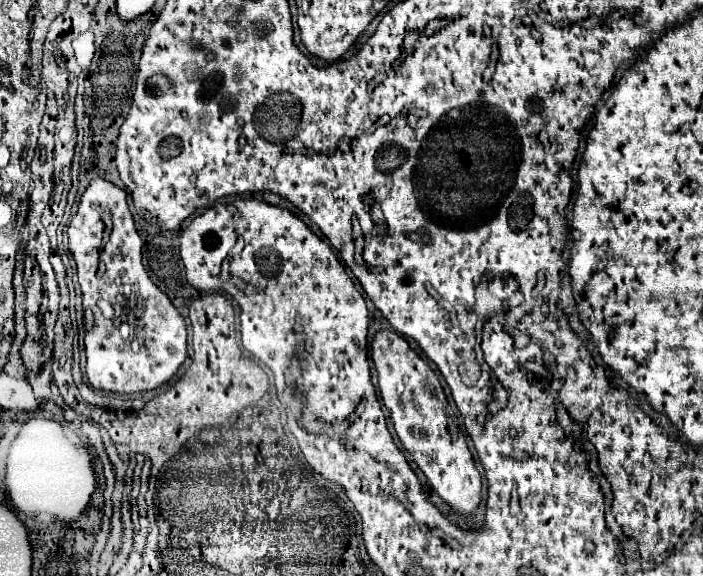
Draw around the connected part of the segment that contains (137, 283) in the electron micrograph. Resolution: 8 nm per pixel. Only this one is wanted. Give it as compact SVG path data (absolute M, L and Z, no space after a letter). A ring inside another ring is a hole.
M93 178L81 196L67 236L83 292L89 384L119 394L145 392L165 384L187 358L187 326L141 264L143 242L135 230L125 190L105 178ZM99 298L113 306L115 314L111 320L97 306Z

